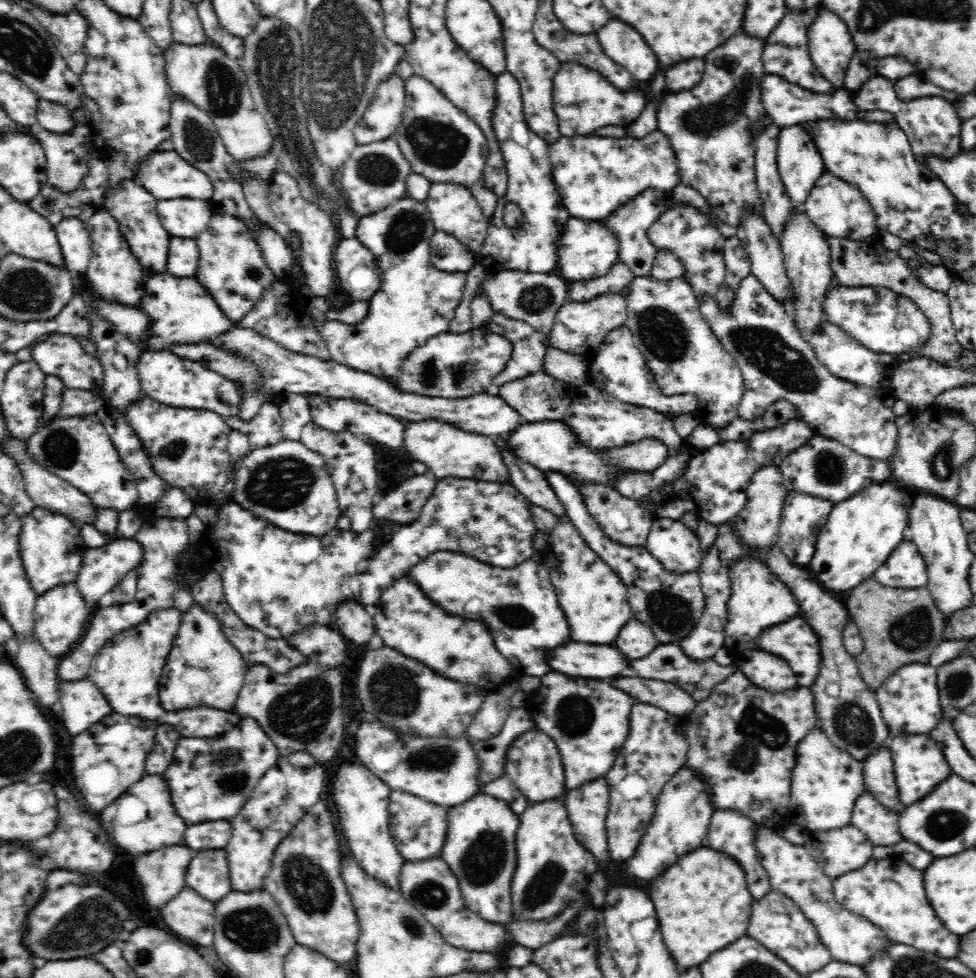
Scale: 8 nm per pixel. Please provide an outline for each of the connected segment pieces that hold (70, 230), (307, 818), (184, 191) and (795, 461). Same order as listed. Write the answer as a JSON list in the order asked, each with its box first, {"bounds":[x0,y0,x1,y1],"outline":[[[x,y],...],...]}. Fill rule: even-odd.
[{"bounds":[55,217,93,273],"outline":[[[70,217],[55,226],[64,264],[73,273],[84,273],[93,255],[92,239],[83,220]]]},{"bounds":[262,800,360,962],"outline":[[[324,800],[318,801],[306,810],[306,814],[296,822],[295,828],[278,844],[272,859],[272,866],[264,877],[262,889],[270,893],[286,915],[287,923],[297,944],[308,946],[334,962],[350,962],[356,956],[356,944],[360,934],[358,917],[350,900],[350,893],[340,876],[341,852],[332,812]]]},{"bounds":[133,151,212,200],"outline":[[[176,151],[150,152],[144,160],[138,162],[140,172],[136,170],[133,178],[136,182],[142,182],[142,186],[158,200],[170,199],[202,199],[207,200],[212,196],[212,181],[206,173],[194,168],[184,160]]]},{"bounds":[779,435,891,504],"outline":[[[818,435],[783,458],[779,466],[783,486],[788,492],[804,493],[836,504],[854,496],[872,483],[890,480],[891,468],[886,461],[858,454],[838,440]]]}]

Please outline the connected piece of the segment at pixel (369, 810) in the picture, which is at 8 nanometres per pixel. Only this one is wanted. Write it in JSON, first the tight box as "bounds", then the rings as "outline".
{"bounds":[327,759,406,888],"outline":[[[356,759],[354,764],[340,766],[334,786],[331,782],[331,787],[327,790],[332,793],[342,826],[342,835],[353,857],[370,876],[390,888],[399,888],[398,876],[406,860],[399,853],[389,828],[391,788]]]}

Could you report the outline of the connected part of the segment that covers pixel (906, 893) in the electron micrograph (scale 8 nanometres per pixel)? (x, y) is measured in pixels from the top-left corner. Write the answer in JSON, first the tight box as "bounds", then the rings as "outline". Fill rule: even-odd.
{"bounds":[833,857,960,959],"outline":[[[873,857],[862,867],[851,870],[833,880],[833,893],[836,901],[855,915],[863,916],[874,923],[880,930],[886,932],[889,940],[900,944],[909,944],[926,952],[943,955],[944,958],[956,959],[960,936],[950,932],[934,914],[926,891],[924,890],[924,874],[912,868],[906,862],[892,862],[892,858],[874,859]]]}

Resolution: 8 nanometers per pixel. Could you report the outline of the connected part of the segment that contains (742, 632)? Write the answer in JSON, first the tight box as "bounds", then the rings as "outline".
{"bounds":[724,556,800,650],"outline":[[[742,556],[736,565],[728,568],[728,577],[731,592],[727,602],[728,622],[724,646],[736,650],[752,650],[756,648],[756,638],[764,628],[786,622],[799,615],[800,605],[788,585],[776,578],[762,562]]]}

